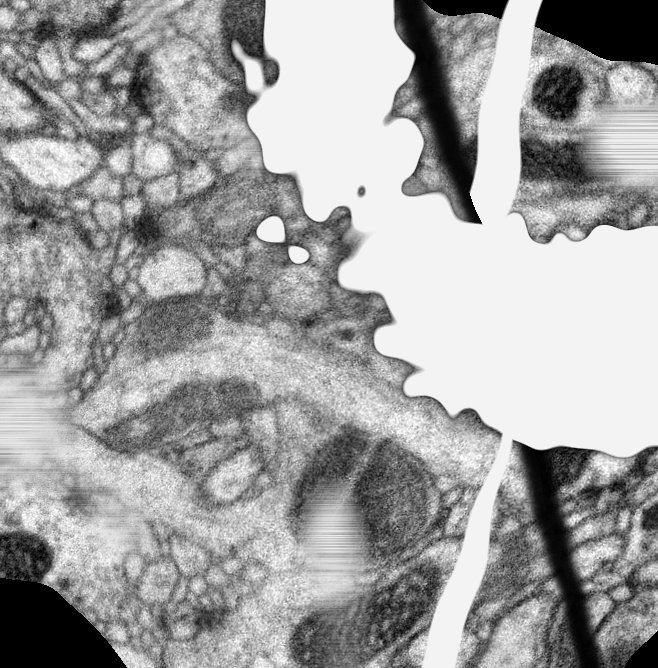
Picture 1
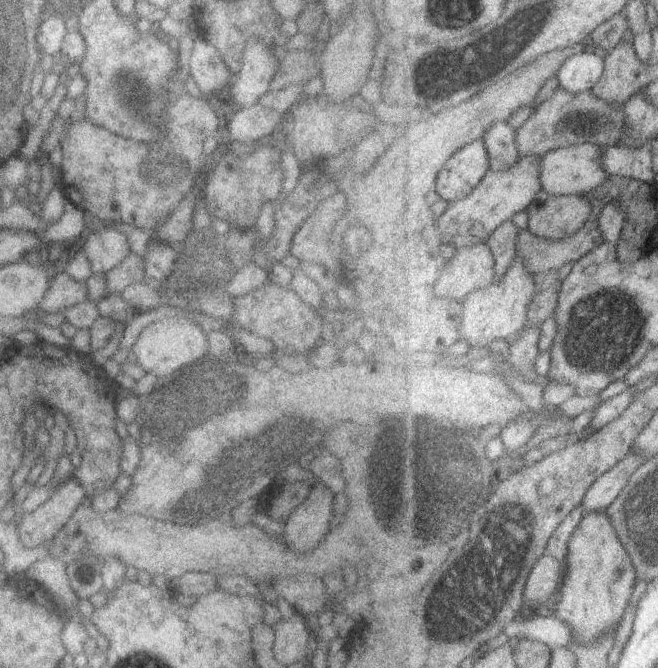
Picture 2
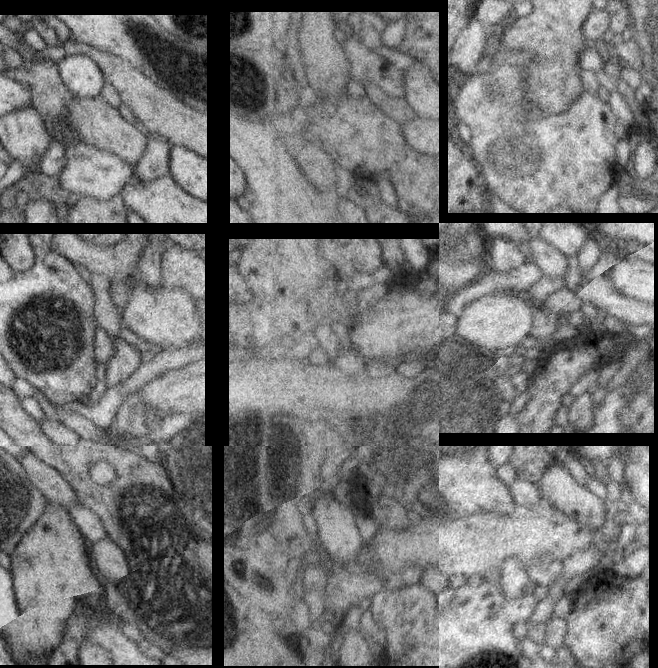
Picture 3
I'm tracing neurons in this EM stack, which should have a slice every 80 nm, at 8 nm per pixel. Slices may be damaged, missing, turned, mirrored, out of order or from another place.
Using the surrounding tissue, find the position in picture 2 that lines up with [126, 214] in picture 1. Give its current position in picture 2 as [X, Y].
[103, 307]

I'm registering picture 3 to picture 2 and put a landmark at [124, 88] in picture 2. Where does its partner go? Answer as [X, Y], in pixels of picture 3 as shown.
[548, 72]

